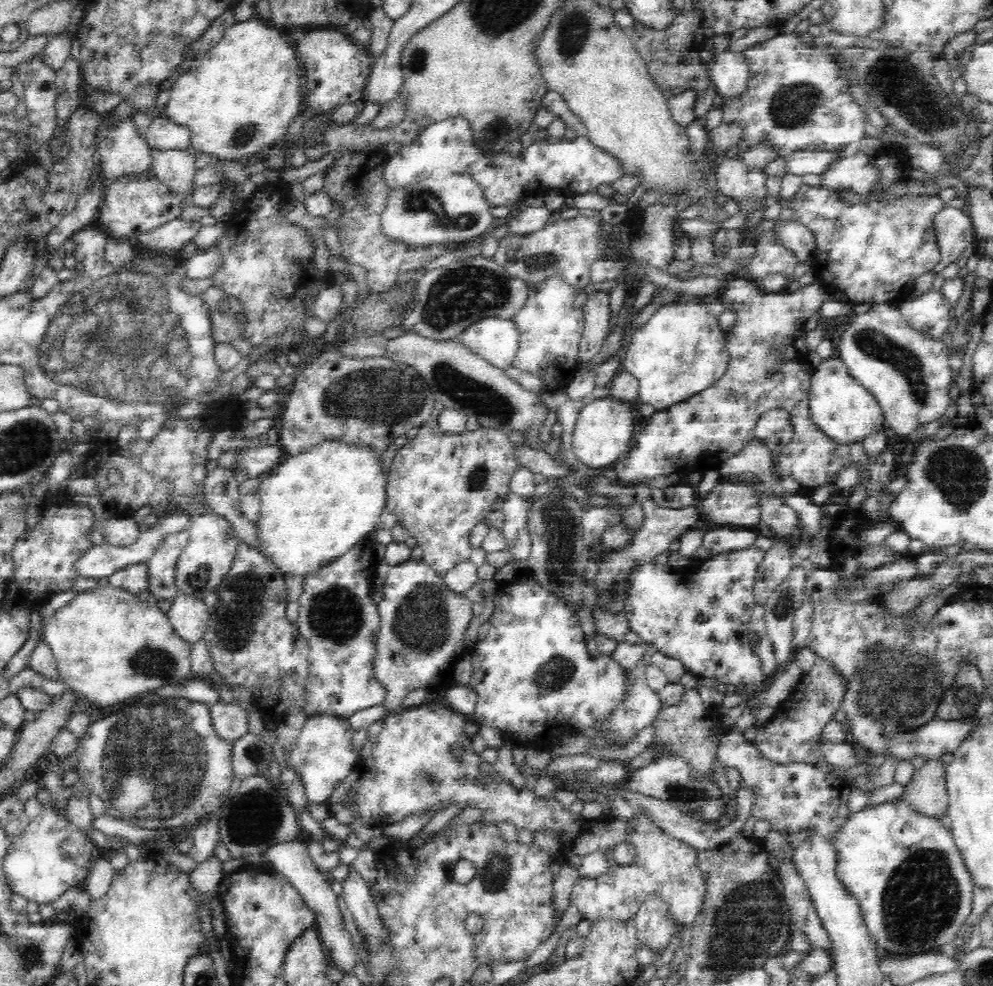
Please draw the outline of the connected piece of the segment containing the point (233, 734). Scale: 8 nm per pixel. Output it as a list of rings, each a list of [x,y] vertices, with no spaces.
[[[216,700],[207,706],[210,727],[216,738],[229,743],[248,732],[246,713],[240,705],[226,704]]]

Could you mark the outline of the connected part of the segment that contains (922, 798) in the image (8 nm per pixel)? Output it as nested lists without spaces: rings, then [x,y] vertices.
[[[940,757],[927,759],[921,768],[915,770],[903,793],[908,801],[918,805],[919,810],[939,818],[947,810],[948,800],[948,764]]]

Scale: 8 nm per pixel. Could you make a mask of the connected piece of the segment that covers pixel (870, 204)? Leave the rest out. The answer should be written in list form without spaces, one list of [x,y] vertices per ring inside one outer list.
[[[890,145],[890,147],[888,147],[888,148],[883,147],[882,152],[878,156],[874,156],[874,157],[872,157],[872,159],[869,160],[869,170],[871,170],[871,172],[873,172],[873,179],[869,182],[869,187],[864,192],[858,192],[858,196],[862,196],[862,198],[860,198],[860,200],[848,200],[848,198],[846,198],[846,196],[840,196],[840,194],[837,195],[834,191],[825,190],[822,188],[811,189],[810,186],[803,184],[800,187],[800,190],[798,190],[798,192],[796,192],[794,194],[794,197],[793,197],[794,203],[786,205],[786,207],[791,207],[795,211],[795,214],[794,214],[794,216],[792,216],[792,219],[802,220],[803,224],[810,230],[810,232],[812,232],[812,235],[814,236],[813,249],[811,250],[812,256],[810,258],[811,263],[813,263],[815,265],[813,267],[814,275],[817,276],[817,279],[824,286],[832,285],[832,286],[834,286],[834,288],[836,288],[836,290],[839,290],[839,292],[842,292],[842,294],[845,294],[846,298],[848,298],[848,300],[851,303],[861,302],[861,301],[870,301],[870,302],[879,301],[880,299],[885,299],[885,298],[895,299],[898,301],[899,299],[904,299],[905,297],[910,297],[912,290],[914,290],[914,286],[916,286],[916,278],[918,278],[920,275],[932,270],[932,268],[941,260],[940,245],[938,244],[939,237],[937,236],[937,233],[936,233],[935,219],[936,219],[936,216],[939,216],[940,212],[943,212],[948,207],[948,200],[944,200],[944,198],[942,198],[942,196],[940,196],[939,193],[926,194],[926,192],[912,192],[912,190],[910,190],[910,186],[908,186],[908,182],[910,182],[910,180],[911,180],[909,173],[911,172],[911,170],[913,168],[914,168],[914,166],[912,165],[912,161],[910,161],[910,155],[908,154],[906,149],[901,151],[899,148],[897,148],[893,145]]]

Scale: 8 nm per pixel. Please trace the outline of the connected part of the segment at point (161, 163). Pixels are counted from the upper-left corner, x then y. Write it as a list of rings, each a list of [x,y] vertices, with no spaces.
[[[154,145],[149,150],[149,167],[162,181],[178,189],[194,188],[192,183],[195,174],[194,159],[195,155],[180,147]]]

